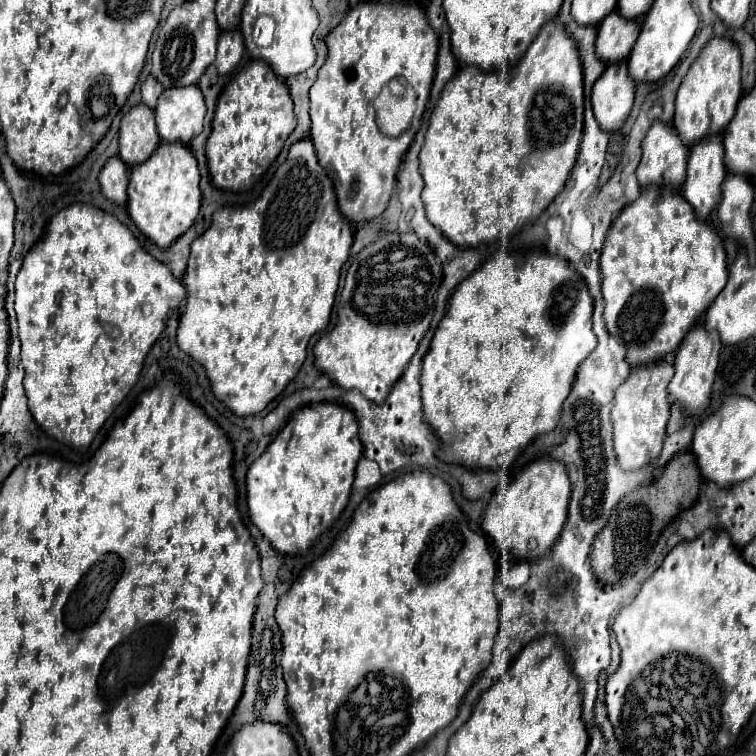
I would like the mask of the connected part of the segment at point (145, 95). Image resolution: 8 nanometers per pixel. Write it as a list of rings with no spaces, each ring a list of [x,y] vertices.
[[[148,75],[144,85],[142,85],[142,103],[146,103],[148,107],[154,109],[162,91],[164,91],[162,83],[158,79],[154,79],[154,75]]]

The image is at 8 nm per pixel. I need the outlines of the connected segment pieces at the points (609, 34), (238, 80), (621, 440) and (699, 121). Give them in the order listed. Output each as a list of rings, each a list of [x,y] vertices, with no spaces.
[[[618,11],[606,15],[598,25],[596,55],[604,63],[616,63],[628,57],[634,41],[638,39],[640,25],[634,19],[624,19]]]
[[[250,61],[244,65],[216,101],[212,133],[206,141],[212,183],[224,191],[248,191],[278,157],[294,127],[296,119],[286,81],[276,77],[272,67],[264,61]]]
[[[666,357],[650,365],[632,367],[628,379],[616,389],[610,421],[614,429],[616,459],[618,459],[618,465],[626,471],[634,471],[648,465],[662,451],[666,423],[670,419],[670,399],[668,399],[666,387],[674,375],[674,367],[670,361],[672,359]]]
[[[712,37],[696,61],[684,75],[676,93],[674,127],[684,145],[692,147],[696,141],[708,135],[720,135],[734,117],[736,103],[742,97],[740,89],[740,49],[726,37]]]

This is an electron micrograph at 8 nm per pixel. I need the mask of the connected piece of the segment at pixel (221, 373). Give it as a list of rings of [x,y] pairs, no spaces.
[[[300,139],[300,143],[292,143],[286,161],[276,169],[272,181],[268,183],[268,187],[262,191],[262,195],[254,203],[244,205],[244,207],[220,207],[212,215],[210,229],[204,231],[192,243],[188,269],[182,277],[182,283],[186,285],[188,295],[186,295],[184,313],[180,315],[176,341],[178,341],[178,347],[184,353],[188,353],[194,361],[198,361],[206,369],[216,399],[222,401],[226,407],[230,407],[236,415],[246,417],[246,415],[260,413],[274,397],[278,397],[284,391],[284,387],[300,371],[300,367],[306,359],[306,347],[308,347],[310,337],[316,331],[324,329],[330,321],[330,311],[332,311],[334,297],[336,297],[336,291],[338,291],[338,281],[340,281],[340,269],[350,257],[350,247],[352,247],[352,241],[354,241],[352,235],[354,235],[354,227],[344,219],[344,215],[340,215],[340,209],[338,209],[338,203],[336,203],[336,191],[334,191],[332,181],[328,179],[326,171],[318,163],[314,143],[310,139]]]

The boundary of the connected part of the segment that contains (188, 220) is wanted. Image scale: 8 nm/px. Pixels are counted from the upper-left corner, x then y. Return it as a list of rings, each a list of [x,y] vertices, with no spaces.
[[[160,143],[148,163],[130,173],[128,213],[136,227],[158,247],[170,247],[194,223],[200,209],[200,173],[190,147],[184,143]]]

